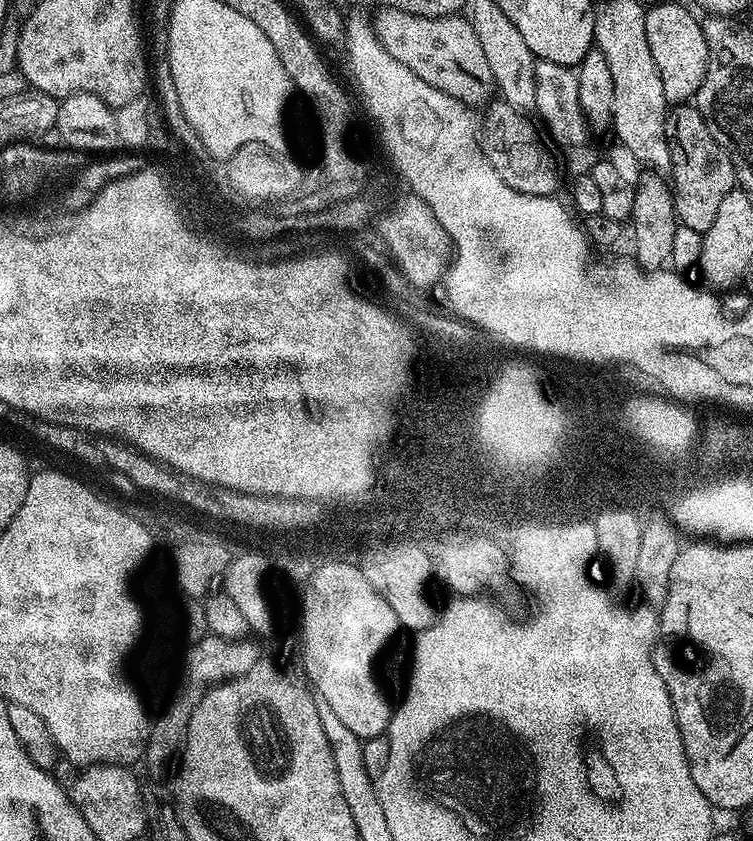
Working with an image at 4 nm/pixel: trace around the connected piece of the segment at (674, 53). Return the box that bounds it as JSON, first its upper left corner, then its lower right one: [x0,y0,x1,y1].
[644,4,708,106]

